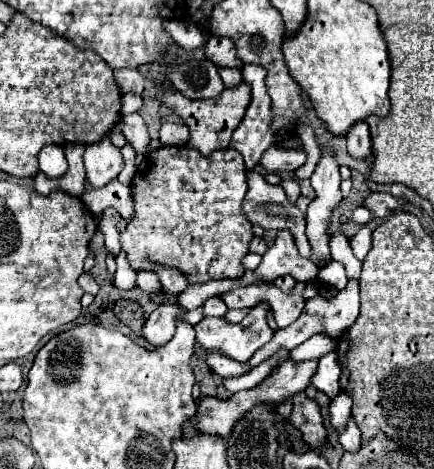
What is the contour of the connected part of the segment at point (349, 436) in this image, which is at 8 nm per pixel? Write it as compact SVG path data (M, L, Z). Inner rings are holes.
M352 417L346 421L346 427L338 435L338 441L340 441L340 445L346 451L358 451L358 447L360 447L360 429L356 427L356 423L354 423Z

